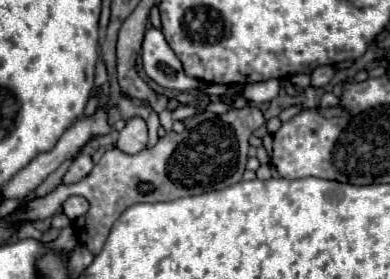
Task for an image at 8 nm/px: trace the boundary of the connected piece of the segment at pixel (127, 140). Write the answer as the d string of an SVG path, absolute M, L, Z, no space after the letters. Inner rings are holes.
M141 118L127 120L125 128L119 132L117 148L125 154L137 154L147 146L147 124Z

